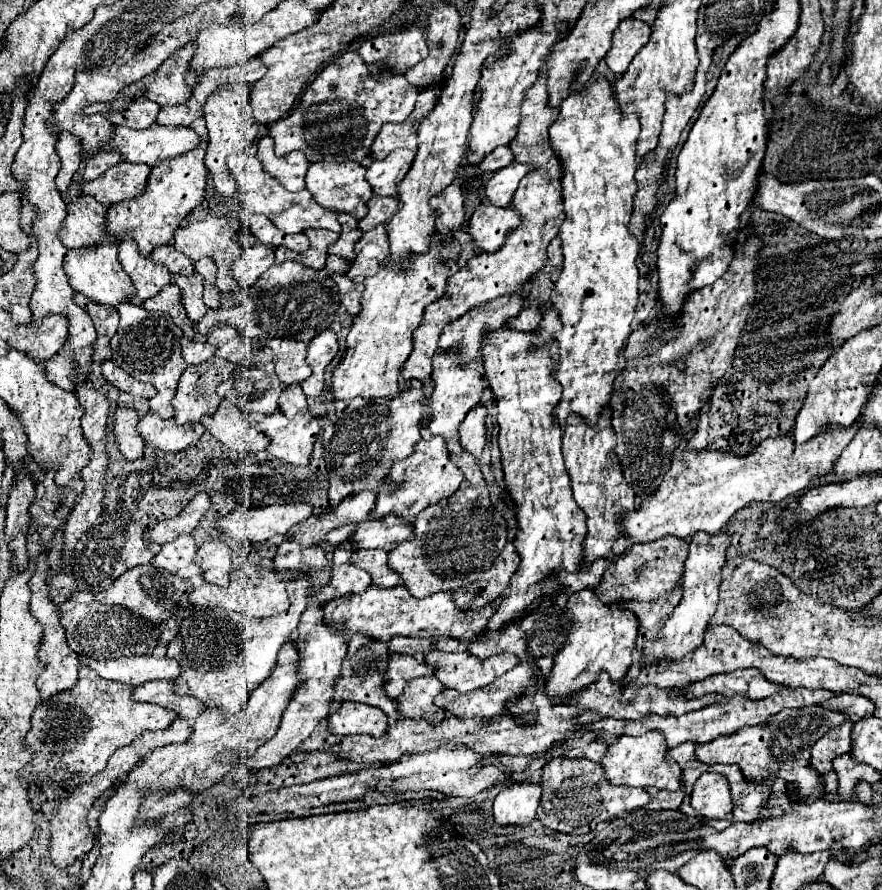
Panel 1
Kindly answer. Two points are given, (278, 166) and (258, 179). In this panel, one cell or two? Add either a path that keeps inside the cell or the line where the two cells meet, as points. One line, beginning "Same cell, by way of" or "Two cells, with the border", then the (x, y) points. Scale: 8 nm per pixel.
Two cells, with the border (255, 146), (257, 159), (261, 162), (263, 169), (279, 181), (287, 191), (297, 192), (306, 188)

